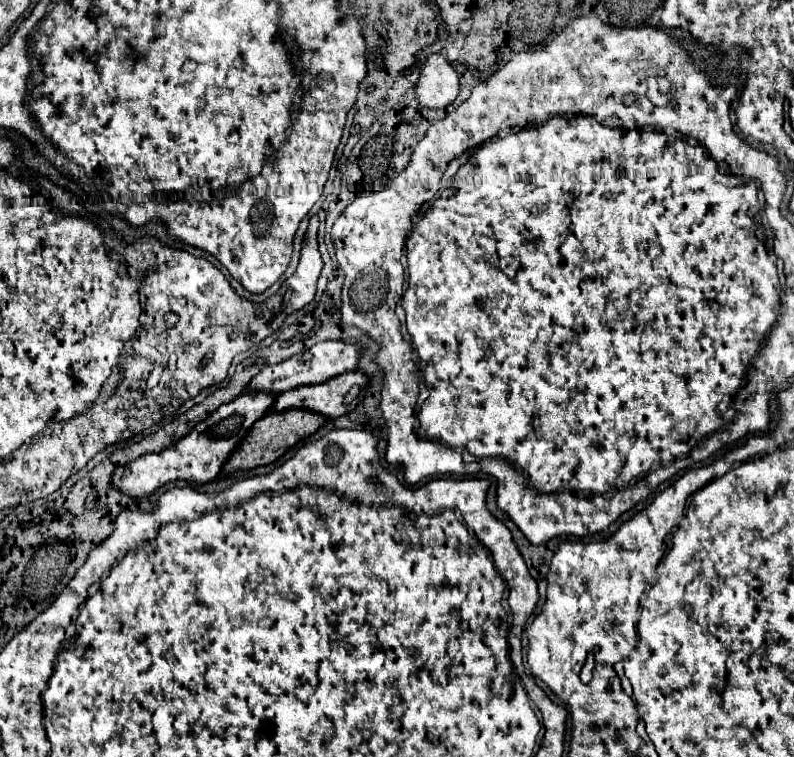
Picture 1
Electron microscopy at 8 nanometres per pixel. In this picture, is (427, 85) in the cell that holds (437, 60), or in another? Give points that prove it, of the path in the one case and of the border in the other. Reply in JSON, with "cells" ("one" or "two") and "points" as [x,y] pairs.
{"cells":"one","points":[[432,73]]}

